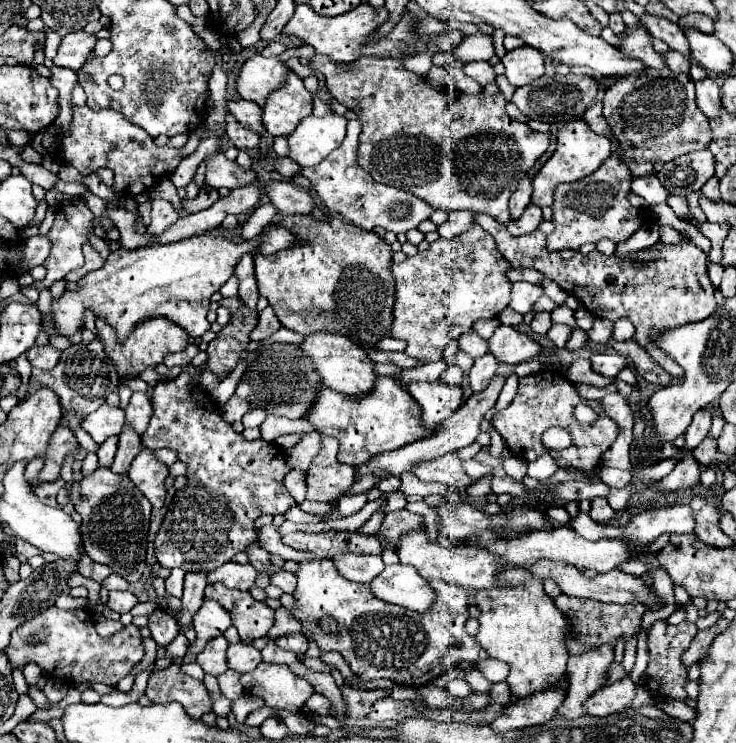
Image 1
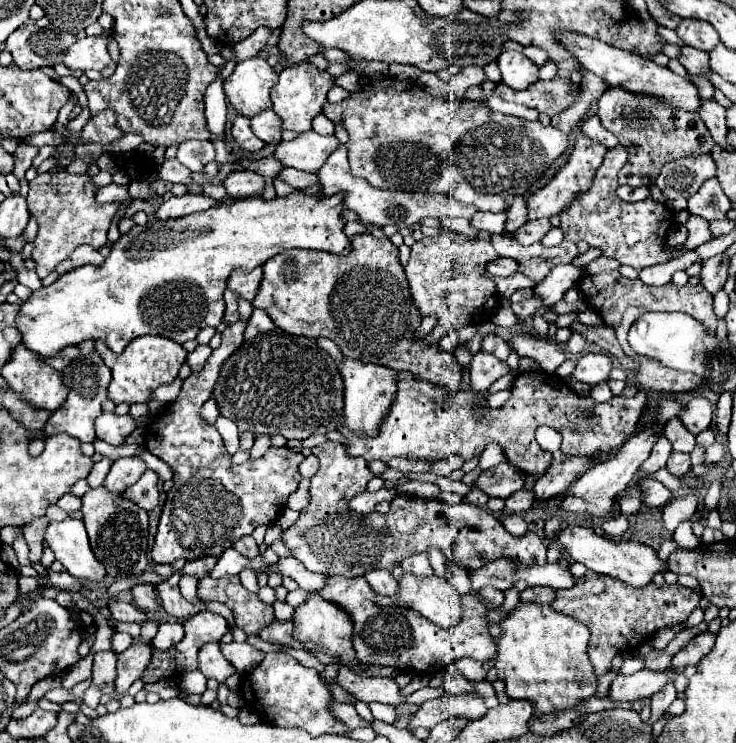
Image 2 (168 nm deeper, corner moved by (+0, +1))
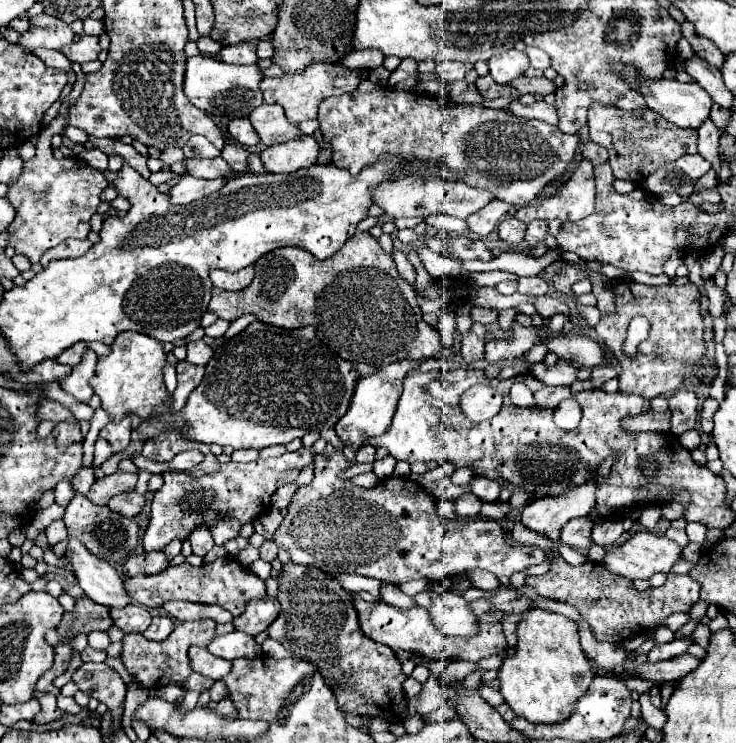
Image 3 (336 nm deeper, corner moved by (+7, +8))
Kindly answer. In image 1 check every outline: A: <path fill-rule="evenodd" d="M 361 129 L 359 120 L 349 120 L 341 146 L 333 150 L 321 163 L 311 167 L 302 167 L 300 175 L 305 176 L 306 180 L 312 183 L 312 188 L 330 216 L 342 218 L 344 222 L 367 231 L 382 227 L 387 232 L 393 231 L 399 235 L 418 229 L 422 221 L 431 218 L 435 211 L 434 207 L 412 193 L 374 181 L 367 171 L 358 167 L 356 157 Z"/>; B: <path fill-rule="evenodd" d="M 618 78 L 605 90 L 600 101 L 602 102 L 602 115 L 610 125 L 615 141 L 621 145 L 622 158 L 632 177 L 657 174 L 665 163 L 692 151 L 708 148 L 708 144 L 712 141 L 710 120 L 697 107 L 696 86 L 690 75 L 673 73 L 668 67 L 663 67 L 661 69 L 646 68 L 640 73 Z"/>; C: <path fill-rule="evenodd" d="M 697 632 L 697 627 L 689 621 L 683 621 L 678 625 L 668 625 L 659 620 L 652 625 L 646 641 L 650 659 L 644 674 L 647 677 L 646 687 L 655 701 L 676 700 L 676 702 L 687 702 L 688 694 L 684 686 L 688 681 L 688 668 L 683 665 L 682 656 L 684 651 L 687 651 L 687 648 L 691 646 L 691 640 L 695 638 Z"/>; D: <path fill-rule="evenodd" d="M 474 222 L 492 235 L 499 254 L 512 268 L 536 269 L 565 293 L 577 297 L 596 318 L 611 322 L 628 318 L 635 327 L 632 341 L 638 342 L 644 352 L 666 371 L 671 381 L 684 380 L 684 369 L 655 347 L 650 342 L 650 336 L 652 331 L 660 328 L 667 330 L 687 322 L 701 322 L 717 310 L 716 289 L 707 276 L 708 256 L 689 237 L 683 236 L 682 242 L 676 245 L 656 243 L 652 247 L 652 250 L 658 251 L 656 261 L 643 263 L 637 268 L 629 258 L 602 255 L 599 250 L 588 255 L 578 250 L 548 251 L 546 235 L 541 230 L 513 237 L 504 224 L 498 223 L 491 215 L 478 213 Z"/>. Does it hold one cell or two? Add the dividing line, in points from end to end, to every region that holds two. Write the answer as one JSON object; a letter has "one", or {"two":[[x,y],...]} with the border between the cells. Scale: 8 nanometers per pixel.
{"A":"one","B":"one","C":"one","D":"one"}

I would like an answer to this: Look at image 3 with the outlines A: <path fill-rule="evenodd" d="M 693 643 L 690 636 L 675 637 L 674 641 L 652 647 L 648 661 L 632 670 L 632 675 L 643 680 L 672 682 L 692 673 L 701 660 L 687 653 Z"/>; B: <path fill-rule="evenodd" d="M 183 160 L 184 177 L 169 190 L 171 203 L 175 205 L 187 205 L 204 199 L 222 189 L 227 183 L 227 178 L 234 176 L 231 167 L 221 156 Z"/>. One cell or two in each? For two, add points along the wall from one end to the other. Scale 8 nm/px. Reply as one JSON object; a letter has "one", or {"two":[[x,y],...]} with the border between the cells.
{"A":{"two":[[686,653],[684,652],[672,658],[653,663],[647,661]]},"B":{"two":[[185,174],[208,179],[216,177],[226,178]]}}

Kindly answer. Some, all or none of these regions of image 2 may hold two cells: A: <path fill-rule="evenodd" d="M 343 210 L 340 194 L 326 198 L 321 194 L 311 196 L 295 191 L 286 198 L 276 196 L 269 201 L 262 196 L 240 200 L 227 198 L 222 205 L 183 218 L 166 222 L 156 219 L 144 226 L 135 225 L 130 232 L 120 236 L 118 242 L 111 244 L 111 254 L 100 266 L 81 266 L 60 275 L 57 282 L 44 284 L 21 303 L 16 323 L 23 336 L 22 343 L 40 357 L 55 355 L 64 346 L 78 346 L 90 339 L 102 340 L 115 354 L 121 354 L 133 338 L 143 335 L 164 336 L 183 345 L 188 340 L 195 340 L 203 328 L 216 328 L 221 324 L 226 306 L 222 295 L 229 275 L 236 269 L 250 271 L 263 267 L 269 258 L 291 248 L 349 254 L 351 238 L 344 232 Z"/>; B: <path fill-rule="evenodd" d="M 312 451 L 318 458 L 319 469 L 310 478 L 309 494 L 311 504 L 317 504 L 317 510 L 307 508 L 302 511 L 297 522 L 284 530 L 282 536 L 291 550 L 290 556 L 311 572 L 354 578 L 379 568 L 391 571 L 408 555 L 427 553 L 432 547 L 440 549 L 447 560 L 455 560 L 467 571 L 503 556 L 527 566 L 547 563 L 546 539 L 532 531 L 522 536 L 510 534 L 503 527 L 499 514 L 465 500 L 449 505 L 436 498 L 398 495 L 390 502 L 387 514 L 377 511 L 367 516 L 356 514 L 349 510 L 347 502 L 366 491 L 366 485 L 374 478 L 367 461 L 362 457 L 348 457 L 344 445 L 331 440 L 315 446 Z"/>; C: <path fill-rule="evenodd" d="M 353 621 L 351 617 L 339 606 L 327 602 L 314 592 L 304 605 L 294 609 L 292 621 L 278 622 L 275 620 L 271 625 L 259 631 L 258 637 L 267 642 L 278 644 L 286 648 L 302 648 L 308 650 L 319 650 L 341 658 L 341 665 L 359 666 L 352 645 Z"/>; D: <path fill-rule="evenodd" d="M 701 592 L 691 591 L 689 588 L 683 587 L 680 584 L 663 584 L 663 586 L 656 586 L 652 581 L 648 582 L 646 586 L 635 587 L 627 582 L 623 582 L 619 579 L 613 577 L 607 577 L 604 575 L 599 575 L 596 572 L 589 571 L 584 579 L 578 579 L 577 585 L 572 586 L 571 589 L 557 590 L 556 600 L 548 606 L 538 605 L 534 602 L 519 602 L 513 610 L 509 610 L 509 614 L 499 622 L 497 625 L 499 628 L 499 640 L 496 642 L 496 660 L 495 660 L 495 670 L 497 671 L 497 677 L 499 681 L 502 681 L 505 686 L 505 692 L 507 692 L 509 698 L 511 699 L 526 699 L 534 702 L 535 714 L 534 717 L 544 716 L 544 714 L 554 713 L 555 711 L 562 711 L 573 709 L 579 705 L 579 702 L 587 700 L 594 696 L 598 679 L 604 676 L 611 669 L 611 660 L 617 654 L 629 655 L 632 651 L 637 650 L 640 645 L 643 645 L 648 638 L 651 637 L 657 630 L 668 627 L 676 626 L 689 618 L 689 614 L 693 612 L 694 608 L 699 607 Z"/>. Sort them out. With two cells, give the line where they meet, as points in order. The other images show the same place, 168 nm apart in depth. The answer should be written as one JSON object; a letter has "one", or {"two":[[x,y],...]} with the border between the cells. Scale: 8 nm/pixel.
{"A":"one","B":"one","C":{"two":[[292,621],[293,636],[304,647]]},"D":{"two":[[549,605],[558,611],[570,615],[588,630],[589,638],[586,653],[598,678]]}}

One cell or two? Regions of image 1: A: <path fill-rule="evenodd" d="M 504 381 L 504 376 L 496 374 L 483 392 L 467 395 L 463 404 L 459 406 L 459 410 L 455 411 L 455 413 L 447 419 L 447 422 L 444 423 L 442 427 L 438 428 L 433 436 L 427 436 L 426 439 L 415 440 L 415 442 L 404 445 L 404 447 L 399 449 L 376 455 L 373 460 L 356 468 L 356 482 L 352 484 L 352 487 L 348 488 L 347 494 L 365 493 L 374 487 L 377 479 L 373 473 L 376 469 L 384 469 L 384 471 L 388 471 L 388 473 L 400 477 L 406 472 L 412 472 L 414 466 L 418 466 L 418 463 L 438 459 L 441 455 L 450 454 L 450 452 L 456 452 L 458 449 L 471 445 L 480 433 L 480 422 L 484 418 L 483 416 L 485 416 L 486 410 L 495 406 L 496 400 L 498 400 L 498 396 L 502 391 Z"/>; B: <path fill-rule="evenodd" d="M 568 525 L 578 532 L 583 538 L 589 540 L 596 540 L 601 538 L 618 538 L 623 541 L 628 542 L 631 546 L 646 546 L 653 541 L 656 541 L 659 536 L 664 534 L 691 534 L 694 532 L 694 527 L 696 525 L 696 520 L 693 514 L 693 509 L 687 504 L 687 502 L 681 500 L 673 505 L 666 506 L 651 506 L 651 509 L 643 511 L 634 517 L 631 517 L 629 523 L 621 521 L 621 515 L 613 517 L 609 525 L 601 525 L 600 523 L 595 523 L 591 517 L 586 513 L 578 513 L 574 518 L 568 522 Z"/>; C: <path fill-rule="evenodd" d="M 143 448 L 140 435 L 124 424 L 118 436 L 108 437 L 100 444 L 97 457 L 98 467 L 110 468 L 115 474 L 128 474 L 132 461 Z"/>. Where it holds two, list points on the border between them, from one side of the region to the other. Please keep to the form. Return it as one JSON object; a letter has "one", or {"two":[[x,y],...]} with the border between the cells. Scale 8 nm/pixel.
{"A":"one","B":"one","C":{"two":[[118,436],[117,447],[110,467]]}}

